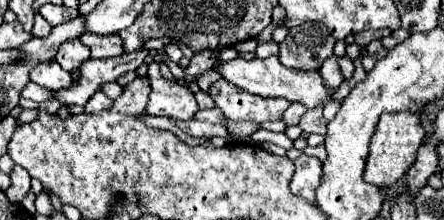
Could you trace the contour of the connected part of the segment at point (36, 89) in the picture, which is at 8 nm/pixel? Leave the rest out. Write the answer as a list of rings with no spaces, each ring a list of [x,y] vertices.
[[[30,82],[24,90],[22,90],[22,98],[28,98],[28,100],[34,100],[38,104],[42,102],[48,102],[48,100],[54,100],[54,92],[44,88],[44,86],[38,86],[34,82]]]

